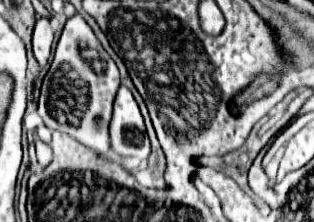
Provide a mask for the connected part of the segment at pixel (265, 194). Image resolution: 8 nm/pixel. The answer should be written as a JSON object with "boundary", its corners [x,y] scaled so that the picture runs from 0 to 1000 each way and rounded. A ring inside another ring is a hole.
{"boundary":[[[873,626],[825,685],[806,730],[806,748],[793,757],[793,847],[799,847],[799,865],[812,865],[825,892],[844,892],[844,910],[857,910],[863,928],[882,928],[882,919],[876,919],[876,892],[857,892],[857,883],[869,883],[876,856],[889,856],[889,838],[882,838],[882,847],[857,847],[857,838],[850,838],[850,784],[844,784],[838,757],[831,757],[838,707],[869,631]]]}

